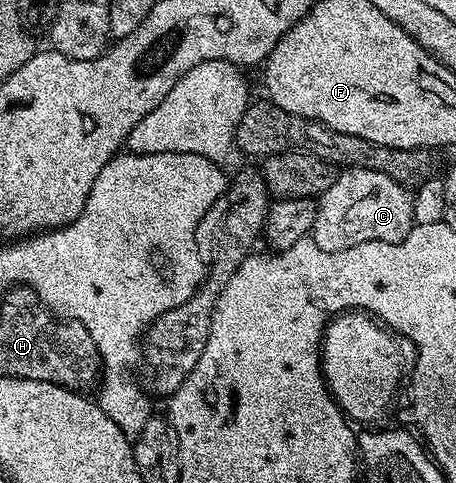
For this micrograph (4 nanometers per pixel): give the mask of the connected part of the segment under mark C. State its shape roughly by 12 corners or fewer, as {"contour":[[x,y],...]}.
{"contour":[[363,167],[317,200],[325,251],[398,243],[416,226],[411,188]]}

